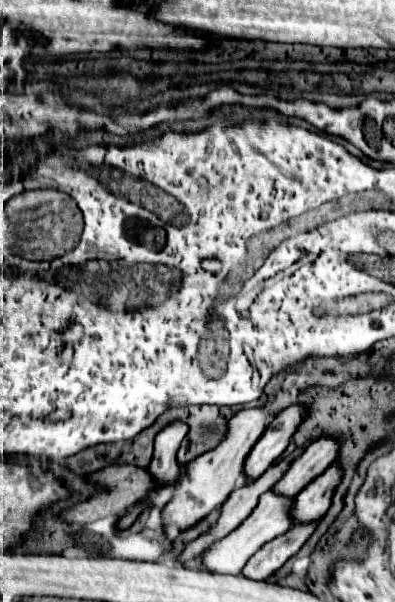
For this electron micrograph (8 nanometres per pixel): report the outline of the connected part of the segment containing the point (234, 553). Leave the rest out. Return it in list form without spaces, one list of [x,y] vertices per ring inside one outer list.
[[[272,490],[262,494],[254,512],[236,530],[232,530],[226,538],[222,538],[210,546],[208,554],[204,556],[206,568],[210,572],[218,572],[218,574],[240,574],[244,564],[256,554],[256,550],[260,550],[266,542],[270,542],[276,536],[282,536],[284,532],[290,530],[290,526],[292,526],[292,518],[290,518],[292,516],[292,504],[294,504],[294,498],[276,494]]]

